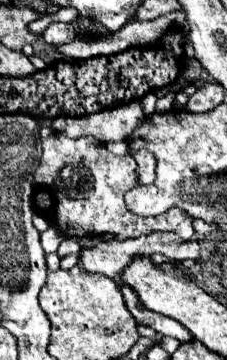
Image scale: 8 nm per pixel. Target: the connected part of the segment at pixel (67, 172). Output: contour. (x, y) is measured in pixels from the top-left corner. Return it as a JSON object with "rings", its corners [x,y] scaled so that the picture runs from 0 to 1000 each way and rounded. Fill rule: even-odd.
{"rings":[[[233,367],[216,383],[189,383],[181,394],[189,394],[189,428],[181,428],[181,444],[172,444],[172,467],[154,472],[154,511],[198,517],[233,539],[233,550],[242,550],[242,622],[286,656],[374,661],[374,656],[489,650],[515,667],[559,667],[559,661],[604,661],[604,656],[665,650],[665,644],[771,644],[806,667],[850,661],[859,639],[841,628],[841,600],[815,594],[789,578],[744,578],[727,594],[665,600],[665,606],[604,600],[604,594],[586,594],[586,589],[568,589],[551,578],[542,544],[551,544],[559,528],[577,528],[604,511],[604,489],[595,489],[604,456],[568,428],[507,433],[436,389],[419,389],[410,378],[295,383],[286,372]]]}

